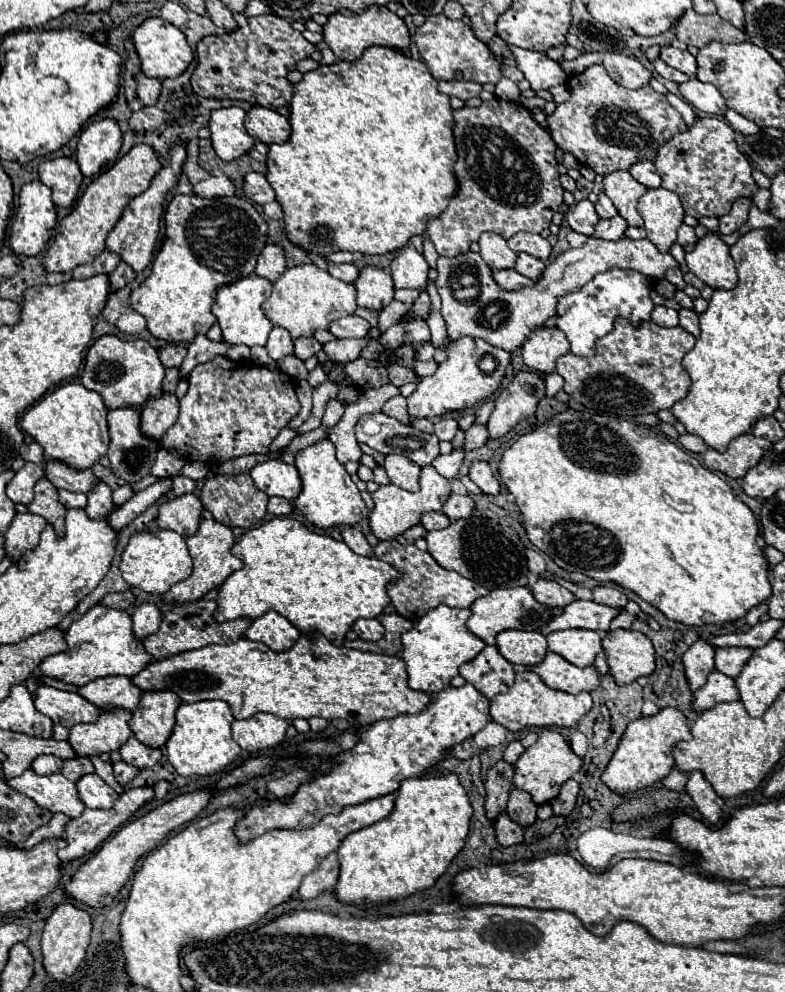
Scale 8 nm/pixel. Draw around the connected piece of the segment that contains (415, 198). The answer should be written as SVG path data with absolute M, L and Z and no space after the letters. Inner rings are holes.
M370 46L364 50L362 58L356 62L336 62L332 66L320 66L314 72L304 74L304 78L294 84L294 96L290 102L290 126L292 134L286 144L276 144L268 148L266 160L266 178L276 192L276 200L284 212L284 236L298 248L306 250L308 256L328 256L338 250L346 252L360 252L360 254L386 254L400 250L408 244L412 236L422 236L424 226L442 214L456 192L456 178L454 178L454 162L456 162L456 148L454 148L454 118L450 108L450 98L442 94L438 82L428 72L426 64L420 60L412 60L404 56L400 50L384 48L384 46Z

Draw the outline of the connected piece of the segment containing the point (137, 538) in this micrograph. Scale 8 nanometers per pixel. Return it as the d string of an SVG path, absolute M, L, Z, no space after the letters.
M144 526L142 530L130 536L128 546L122 552L120 572L122 572L122 578L134 588L140 588L150 594L168 592L176 582L184 580L192 572L192 558L188 554L184 536L180 536L174 530Z

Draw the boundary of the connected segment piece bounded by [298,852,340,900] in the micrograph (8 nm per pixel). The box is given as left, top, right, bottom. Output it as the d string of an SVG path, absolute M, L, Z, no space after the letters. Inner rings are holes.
M332 852L332 854L328 854L328 856L320 862L320 866L318 866L314 872L310 872L310 874L302 880L302 884L300 884L300 888L298 888L298 896L300 896L302 900L312 900L312 898L320 896L320 894L326 892L326 890L334 890L336 880L338 880L338 872L340 872L340 864L338 864L336 854Z

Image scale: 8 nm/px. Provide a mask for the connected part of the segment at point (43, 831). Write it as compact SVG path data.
M54 814L54 818L52 818L48 824L40 826L36 832L32 832L24 842L20 842L20 844L18 844L18 848L30 850L30 848L34 848L36 844L40 844L40 842L44 842L44 840L60 838L60 834L64 832L64 826L66 826L66 822L68 822L68 820L70 820L70 818L68 818L68 816L64 816L64 814Z

